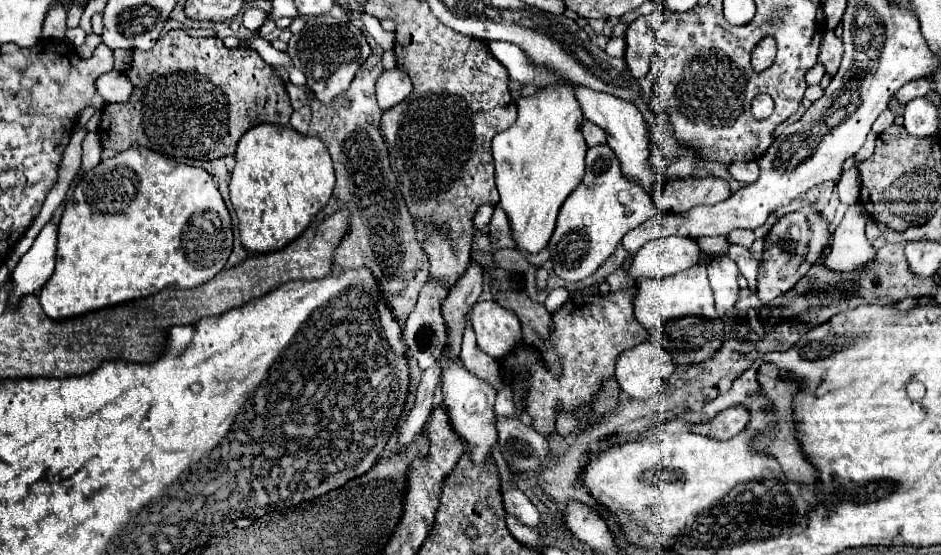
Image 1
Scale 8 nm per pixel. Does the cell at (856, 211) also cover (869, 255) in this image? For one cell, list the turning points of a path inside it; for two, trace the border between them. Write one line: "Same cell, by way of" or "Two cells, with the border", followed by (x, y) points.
Same cell, by way of (864, 250)

